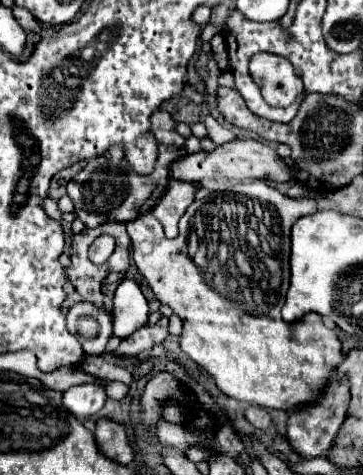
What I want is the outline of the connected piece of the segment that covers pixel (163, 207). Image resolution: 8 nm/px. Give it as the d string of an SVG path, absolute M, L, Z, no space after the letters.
M169 179L169 189L165 189L165 197L161 197L161 201L149 211L155 219L163 223L163 227L167 227L167 233L171 233L173 239L177 237L177 221L195 201L197 189L197 183Z

